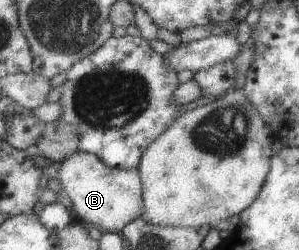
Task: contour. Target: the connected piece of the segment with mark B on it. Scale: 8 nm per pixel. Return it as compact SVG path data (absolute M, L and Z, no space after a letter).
M76 152L60 162L58 179L60 189L70 199L76 220L86 226L97 227L103 233L120 233L120 230L142 213L142 189L138 167L120 169L102 163L94 154Z

